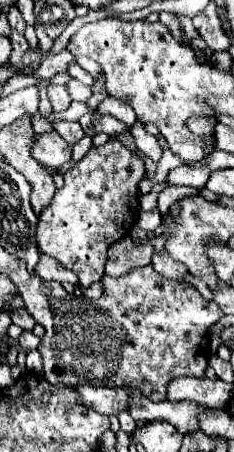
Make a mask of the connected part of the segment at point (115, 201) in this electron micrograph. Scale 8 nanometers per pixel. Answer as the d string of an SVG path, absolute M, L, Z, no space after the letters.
M109 139L109 143L101 147L91 147L87 155L65 175L65 185L55 193L49 207L45 207L39 215L37 223L37 245L45 255L55 257L63 267L73 271L79 277L83 287L89 287L95 281L101 281L103 267L107 261L107 249L111 243L119 241L125 233L129 233L137 207L139 207L139 181L145 177L145 165L139 161L125 145L117 139Z

